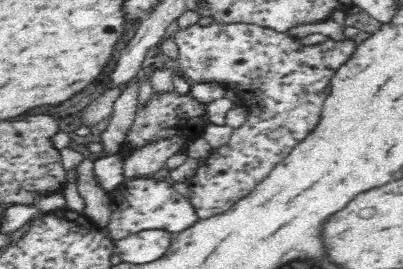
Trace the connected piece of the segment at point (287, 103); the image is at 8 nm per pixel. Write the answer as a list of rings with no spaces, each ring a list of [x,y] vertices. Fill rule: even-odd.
[[[212,21],[209,26],[201,26],[201,24],[191,23],[191,26],[187,26],[185,30],[176,33],[176,43],[178,44],[178,61],[179,68],[181,68],[183,75],[188,76],[196,83],[200,82],[217,82],[227,83],[227,88],[237,90],[241,98],[251,98],[252,105],[247,108],[246,122],[235,128],[229,144],[223,146],[223,148],[211,149],[211,152],[207,159],[201,160],[201,166],[197,168],[195,176],[191,176],[187,180],[189,190],[189,200],[195,205],[195,211],[199,218],[211,218],[211,216],[217,216],[222,212],[225,212],[228,208],[231,208],[238,200],[241,200],[244,196],[247,196],[263,179],[267,178],[267,175],[275,168],[276,164],[279,164],[290,152],[293,147],[301,142],[316,126],[319,122],[322,109],[327,98],[325,94],[325,88],[329,86],[330,78],[335,74],[335,71],[355,52],[357,44],[355,41],[335,42],[331,40],[323,41],[321,43],[305,46],[299,43],[297,38],[293,38],[288,32],[278,32],[273,28],[264,28],[263,25],[249,24],[249,23],[219,23]]]

